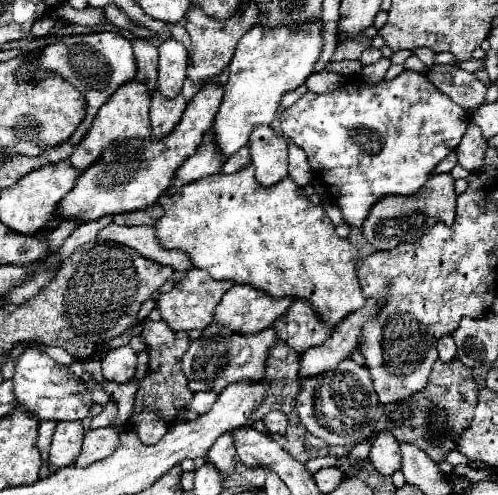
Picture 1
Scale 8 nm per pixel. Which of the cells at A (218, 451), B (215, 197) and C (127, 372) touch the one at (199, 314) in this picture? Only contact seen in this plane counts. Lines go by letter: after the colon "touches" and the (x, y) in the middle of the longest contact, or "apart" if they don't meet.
A: apart
B: touches (211, 276)
C: apart

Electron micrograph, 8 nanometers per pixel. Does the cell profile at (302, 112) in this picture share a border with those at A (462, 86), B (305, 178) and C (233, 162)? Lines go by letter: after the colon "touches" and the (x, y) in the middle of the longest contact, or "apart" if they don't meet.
A: touches (445, 93)
B: touches (306, 157)
C: apart

